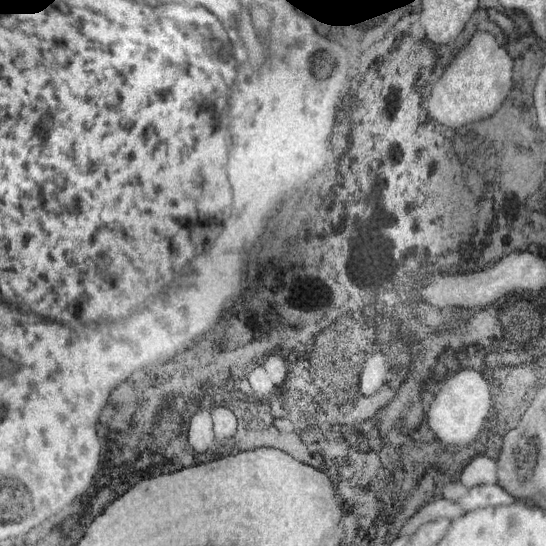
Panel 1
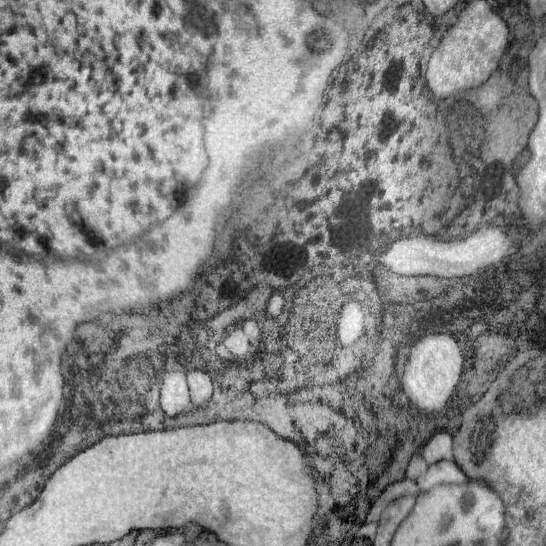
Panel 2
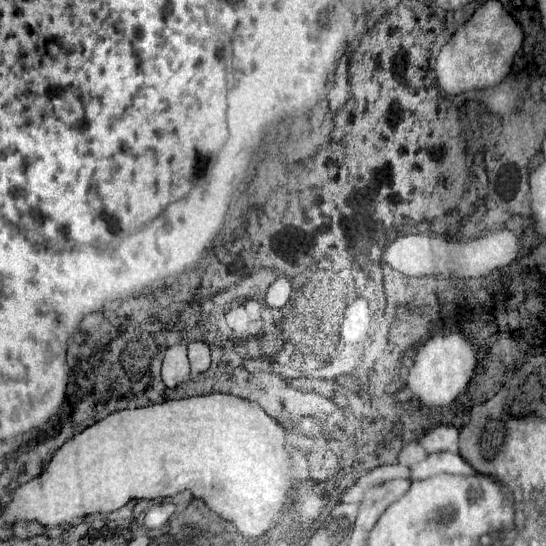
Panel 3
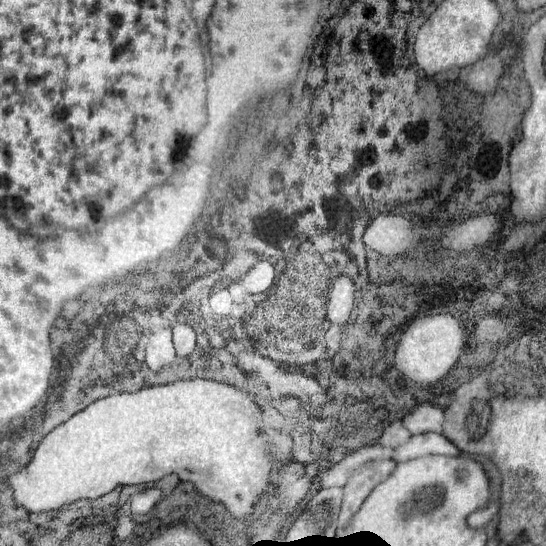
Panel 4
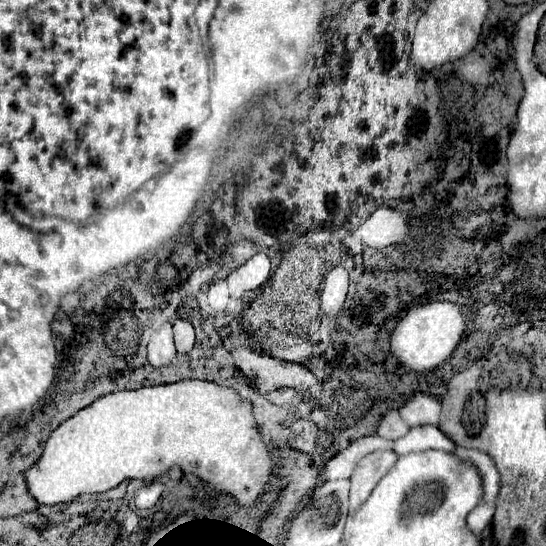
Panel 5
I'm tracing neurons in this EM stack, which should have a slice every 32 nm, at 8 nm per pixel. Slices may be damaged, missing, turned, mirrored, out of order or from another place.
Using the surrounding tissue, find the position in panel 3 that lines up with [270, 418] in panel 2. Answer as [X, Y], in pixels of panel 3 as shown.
[261, 397]

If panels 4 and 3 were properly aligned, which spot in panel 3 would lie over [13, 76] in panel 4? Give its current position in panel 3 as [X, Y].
[34, 87]

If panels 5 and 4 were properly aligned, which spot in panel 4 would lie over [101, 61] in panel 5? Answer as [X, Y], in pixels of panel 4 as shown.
[94, 63]

